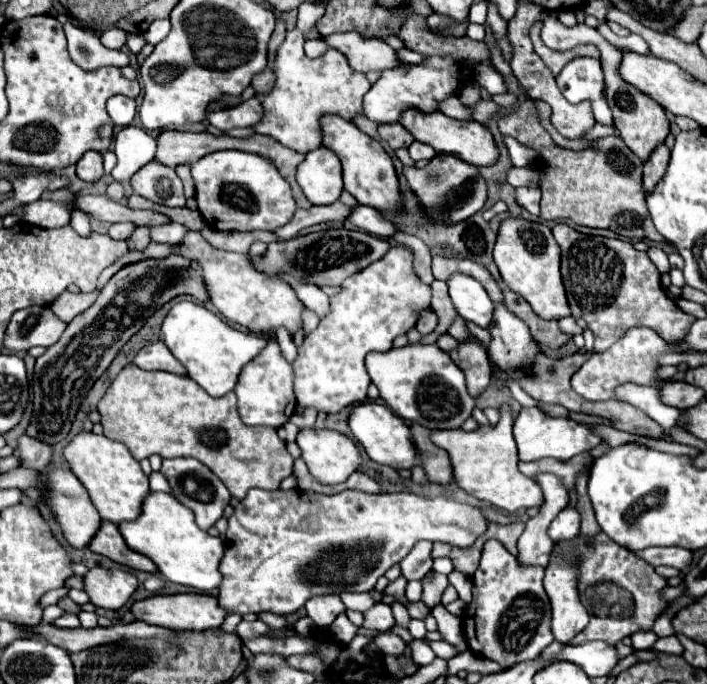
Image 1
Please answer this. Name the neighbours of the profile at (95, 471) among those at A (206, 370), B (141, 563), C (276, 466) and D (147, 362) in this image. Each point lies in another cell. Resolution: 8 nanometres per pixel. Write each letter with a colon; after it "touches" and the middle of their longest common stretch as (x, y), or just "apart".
A: apart
B: touches (111, 522)
C: touches (123, 445)
D: apart

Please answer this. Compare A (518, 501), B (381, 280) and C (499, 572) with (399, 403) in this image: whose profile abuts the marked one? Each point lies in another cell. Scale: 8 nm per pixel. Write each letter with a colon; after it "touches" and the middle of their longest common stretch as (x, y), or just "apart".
A: touches (446, 428)
B: touches (365, 362)
C: apart

